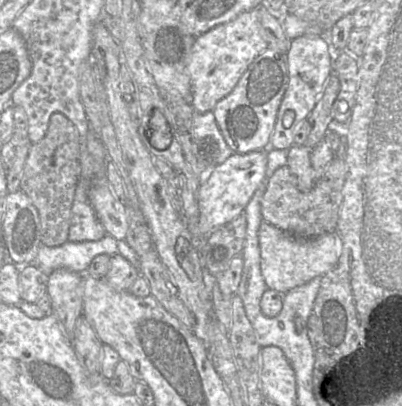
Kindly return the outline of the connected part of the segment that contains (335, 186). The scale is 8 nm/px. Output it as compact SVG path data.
M333 159L323 176L316 180L313 188L302 192L296 187L294 176L287 166L280 167L267 178L267 187L261 200L263 221L280 230L302 239L311 239L336 231L342 188L346 177L344 159Z

